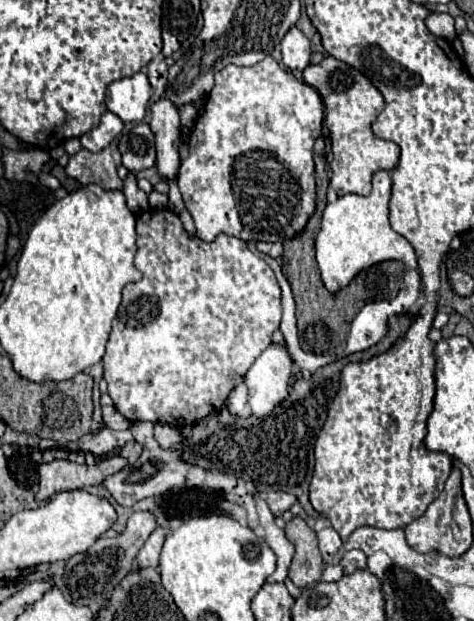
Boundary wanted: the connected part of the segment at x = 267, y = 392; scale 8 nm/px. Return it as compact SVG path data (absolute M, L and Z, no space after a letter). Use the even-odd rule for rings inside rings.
M268 346L246 372L248 404L254 416L268 416L288 396L292 358L286 348Z

